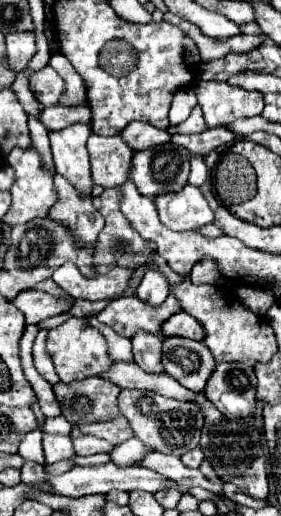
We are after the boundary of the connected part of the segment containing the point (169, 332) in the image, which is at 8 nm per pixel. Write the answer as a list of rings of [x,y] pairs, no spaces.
[[[178,312],[178,314],[170,316],[170,320],[166,320],[166,324],[162,324],[164,336],[182,336],[182,338],[190,338],[190,340],[202,340],[202,332],[204,330],[198,324],[198,320],[194,320],[186,312]]]

